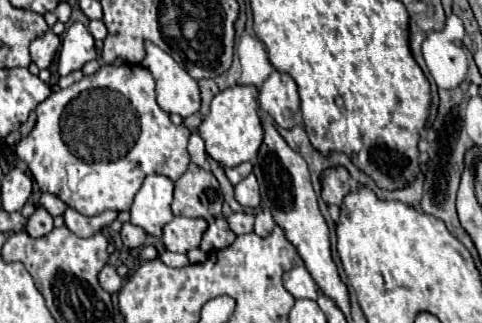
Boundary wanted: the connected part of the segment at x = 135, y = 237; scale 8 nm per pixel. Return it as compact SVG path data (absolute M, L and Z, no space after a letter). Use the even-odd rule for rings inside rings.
M123 223L123 229L121 229L121 241L123 241L125 247L129 247L129 249L143 247L145 237L147 237L147 233L145 233L141 227L135 227L135 225L131 225L131 223Z

